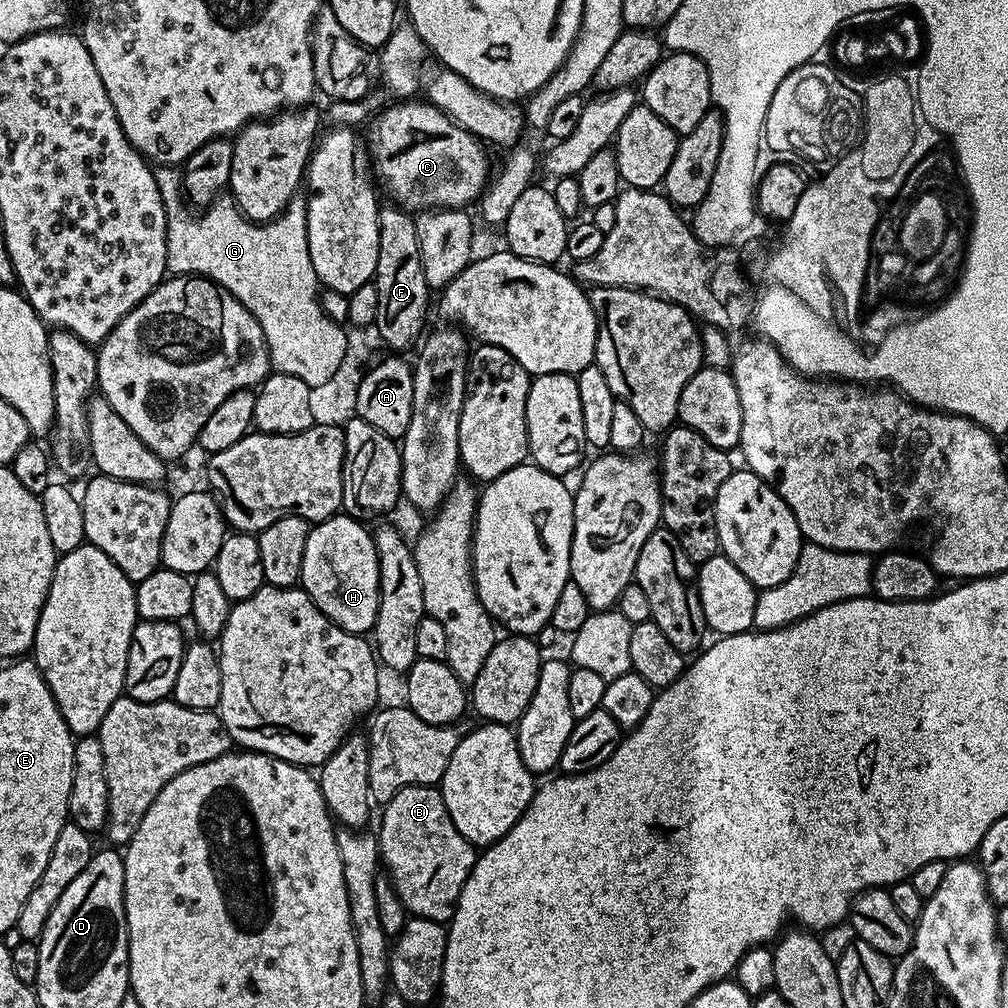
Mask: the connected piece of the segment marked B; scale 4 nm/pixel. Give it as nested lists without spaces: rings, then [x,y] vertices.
[[[408,784],[398,790],[398,794],[394,794],[388,804],[383,805],[381,812],[384,813],[380,816],[380,832],[378,831],[380,858],[405,910],[422,920],[451,921],[462,894],[462,886],[466,886],[466,878],[474,866],[478,852],[470,841],[458,834],[458,826],[454,826],[446,810],[446,802],[439,787],[431,784]]]

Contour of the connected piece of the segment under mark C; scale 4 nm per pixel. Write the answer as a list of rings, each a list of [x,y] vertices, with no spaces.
[[[416,98],[386,109],[369,126],[368,136],[366,132],[370,164],[379,187],[388,191],[389,201],[413,214],[475,205],[490,179],[485,145],[433,104],[412,99]]]

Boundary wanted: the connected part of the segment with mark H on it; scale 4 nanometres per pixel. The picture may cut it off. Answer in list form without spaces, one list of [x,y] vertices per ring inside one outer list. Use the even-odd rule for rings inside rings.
[[[337,514],[329,520],[313,523],[306,538],[306,554],[302,554],[302,570],[300,571],[299,587],[312,599],[314,606],[337,624],[342,630],[357,634],[371,633],[378,618],[378,554],[369,531],[355,516]]]

